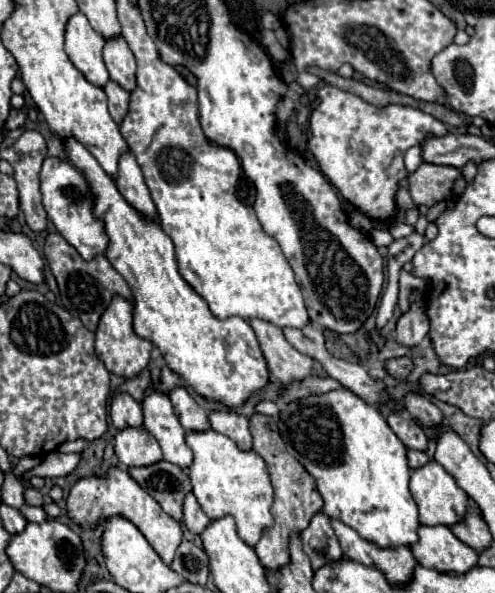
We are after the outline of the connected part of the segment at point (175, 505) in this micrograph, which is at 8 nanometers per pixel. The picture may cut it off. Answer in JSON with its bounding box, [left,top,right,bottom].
[128,461,192,521]

